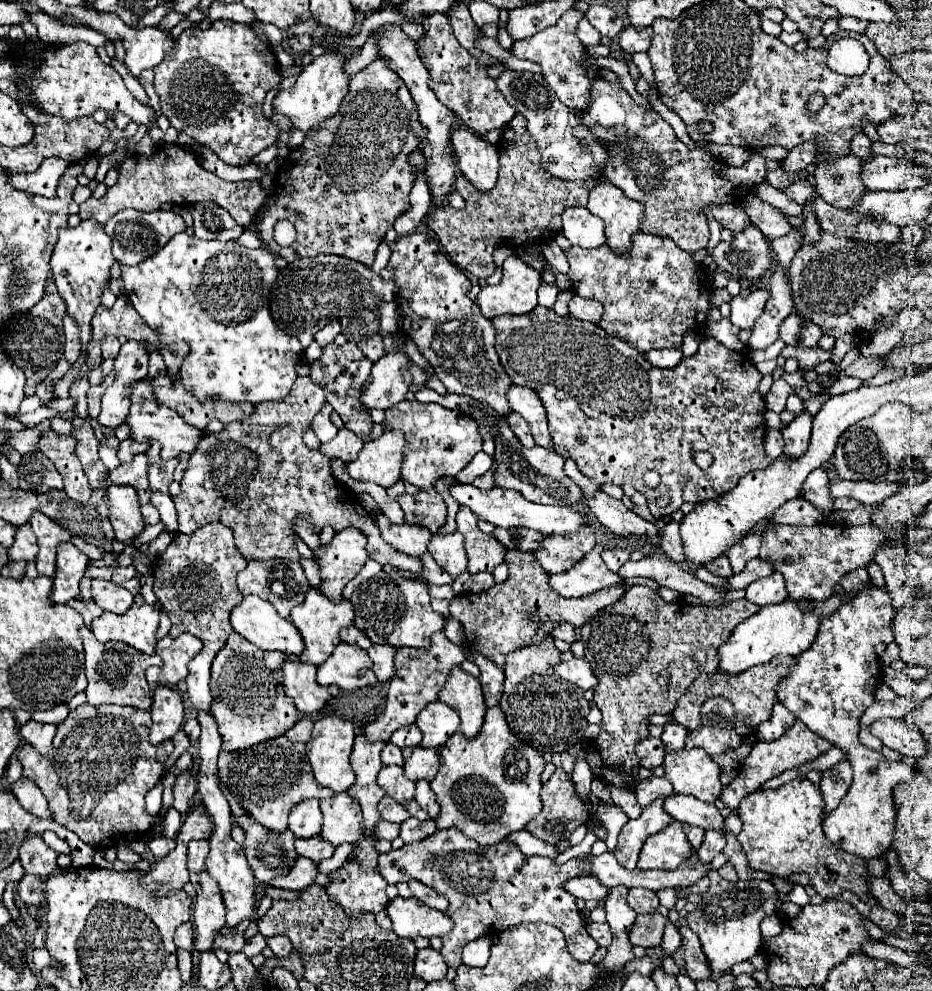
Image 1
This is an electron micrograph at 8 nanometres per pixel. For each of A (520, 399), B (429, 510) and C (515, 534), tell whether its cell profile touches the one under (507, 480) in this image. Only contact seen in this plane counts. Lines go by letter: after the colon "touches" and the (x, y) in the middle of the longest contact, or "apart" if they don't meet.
A: touches (544, 447)
B: apart
C: apart

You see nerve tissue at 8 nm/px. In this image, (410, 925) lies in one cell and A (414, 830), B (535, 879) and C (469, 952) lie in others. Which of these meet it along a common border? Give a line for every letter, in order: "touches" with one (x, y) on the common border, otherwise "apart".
A: apart
B: touches (452, 923)
C: apart

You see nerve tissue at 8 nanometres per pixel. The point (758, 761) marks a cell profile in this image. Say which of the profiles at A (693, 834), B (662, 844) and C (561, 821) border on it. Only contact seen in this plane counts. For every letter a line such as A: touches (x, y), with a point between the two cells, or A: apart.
A: apart
B: apart
C: apart

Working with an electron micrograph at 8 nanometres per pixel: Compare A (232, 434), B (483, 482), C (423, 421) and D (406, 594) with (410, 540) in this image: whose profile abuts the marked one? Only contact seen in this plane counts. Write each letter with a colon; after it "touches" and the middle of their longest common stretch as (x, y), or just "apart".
A: touches (388, 542)
B: apart
C: apart
D: apart

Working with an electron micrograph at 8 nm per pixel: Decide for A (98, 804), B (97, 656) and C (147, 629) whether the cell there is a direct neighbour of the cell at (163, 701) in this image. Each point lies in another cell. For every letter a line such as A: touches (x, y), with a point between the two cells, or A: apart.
A: touches (149, 730)
B: touches (151, 698)
C: apart

